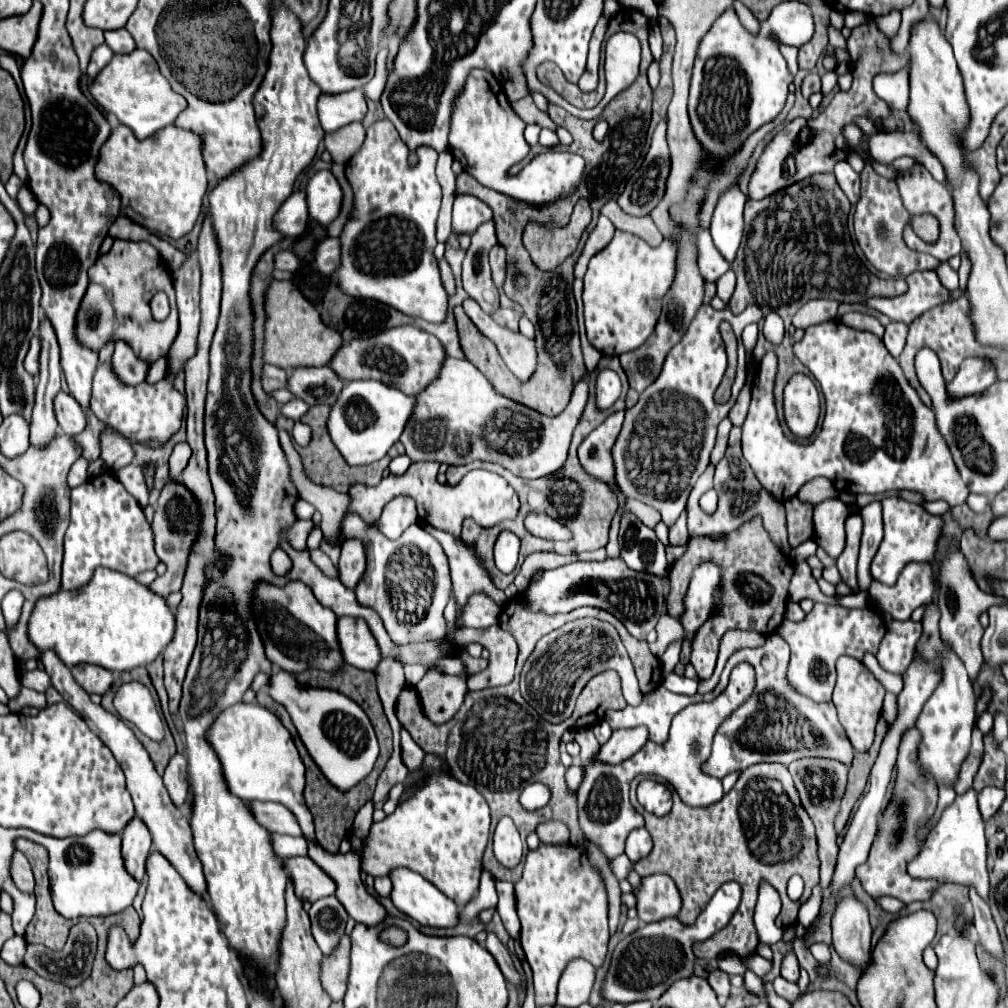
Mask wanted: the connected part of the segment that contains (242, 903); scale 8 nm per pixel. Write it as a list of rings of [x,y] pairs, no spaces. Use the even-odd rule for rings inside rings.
[[[273,4],[273,26],[271,26],[271,42],[273,50],[269,56],[269,70],[265,74],[265,80],[261,88],[255,94],[255,114],[259,120],[259,128],[263,134],[263,150],[261,154],[233,172],[229,178],[221,180],[215,190],[209,194],[209,204],[211,204],[211,220],[213,220],[213,232],[215,240],[219,244],[219,258],[223,264],[223,298],[221,302],[221,316],[219,324],[215,330],[215,340],[211,344],[211,374],[207,382],[207,404],[205,404],[205,446],[207,446],[207,460],[209,460],[209,478],[213,492],[215,492],[215,516],[217,516],[217,530],[215,530],[215,546],[225,560],[219,560],[219,564],[211,564],[207,568],[207,576],[213,576],[207,580],[207,588],[203,590],[203,604],[199,608],[199,642],[195,648],[195,654],[191,658],[185,682],[183,682],[183,698],[179,706],[179,716],[183,720],[185,728],[185,752],[187,752],[187,776],[189,776],[189,790],[193,794],[193,808],[191,808],[191,830],[195,838],[195,848],[197,856],[203,864],[203,872],[207,878],[207,892],[213,904],[213,910],[219,920],[221,932],[227,936],[229,946],[247,962],[269,970],[269,966],[275,962],[277,952],[279,952],[279,936],[285,924],[285,866],[279,856],[275,856],[275,850],[271,848],[271,832],[263,828],[257,820],[255,814],[249,808],[247,800],[239,800],[231,790],[227,788],[227,780],[223,776],[223,766],[219,762],[217,752],[211,748],[207,740],[207,732],[211,724],[217,720],[219,712],[229,708],[231,704],[241,702],[245,690],[251,686],[253,678],[257,672],[271,672],[271,660],[267,660],[267,654],[263,652],[263,640],[257,632],[255,616],[253,616],[253,600],[255,600],[255,584],[267,582],[267,584],[287,584],[291,580],[301,580],[311,590],[315,590],[317,600],[331,608],[337,616],[359,616],[365,618],[373,636],[379,642],[379,648],[383,656],[393,654],[393,642],[387,636],[387,630],[383,628],[383,622],[379,620],[379,614],[371,608],[361,606],[355,600],[355,592],[351,588],[345,588],[339,580],[323,576],[323,572],[311,562],[309,550],[295,550],[283,534],[297,522],[295,516],[295,502],[299,500],[299,492],[291,480],[291,468],[285,458],[285,452],[279,444],[277,428],[261,414],[261,410],[255,404],[253,390],[251,390],[251,358],[253,358],[253,306],[251,306],[251,278],[257,262],[261,256],[277,242],[283,240],[281,232],[275,228],[275,212],[279,206],[287,200],[287,196],[293,192],[297,176],[313,162],[315,152],[319,142],[323,140],[325,132],[319,124],[317,116],[317,100],[321,96],[319,86],[309,78],[307,68],[303,64],[303,52],[307,48],[307,42],[301,32],[301,24],[295,14],[287,12],[283,4]],[[275,548],[283,548],[291,560],[293,568],[287,576],[275,576],[271,566],[269,566],[269,556]]]

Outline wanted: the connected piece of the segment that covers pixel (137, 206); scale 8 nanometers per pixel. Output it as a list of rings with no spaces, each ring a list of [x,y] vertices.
[[[117,126],[97,162],[97,176],[121,194],[121,212],[141,226],[173,240],[189,234],[207,194],[203,138],[191,130],[167,126],[147,140],[135,140],[127,126]]]

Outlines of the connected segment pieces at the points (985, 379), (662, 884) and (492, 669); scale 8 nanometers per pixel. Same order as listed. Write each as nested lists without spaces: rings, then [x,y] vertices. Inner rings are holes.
[[[967,358],[963,360],[957,376],[947,384],[947,390],[953,398],[961,398],[985,392],[995,382],[997,382],[997,372],[991,360]]]
[[[655,874],[643,878],[637,892],[637,912],[643,922],[657,922],[663,918],[673,918],[679,914],[681,896],[677,884],[671,876]]]
[[[491,626],[483,630],[471,628],[467,630],[467,642],[479,642],[483,648],[489,650],[489,666],[487,670],[467,680],[469,690],[503,686],[513,680],[519,646],[511,636],[511,632],[503,632],[499,626]]]

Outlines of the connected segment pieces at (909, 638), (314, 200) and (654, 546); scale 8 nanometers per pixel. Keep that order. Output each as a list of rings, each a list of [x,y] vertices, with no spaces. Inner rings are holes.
[[[893,620],[887,626],[887,634],[877,652],[879,666],[891,674],[903,674],[909,668],[909,664],[913,662],[915,648],[917,648],[921,634],[923,634],[921,622]]]
[[[329,170],[317,172],[309,180],[305,192],[307,192],[307,204],[309,204],[311,218],[327,226],[339,216],[341,202],[343,202],[343,190],[337,178]]]
[[[623,512],[619,528],[621,558],[633,570],[647,570],[655,576],[669,574],[669,562],[665,558],[665,546],[657,538],[655,530],[645,526],[631,512]]]

